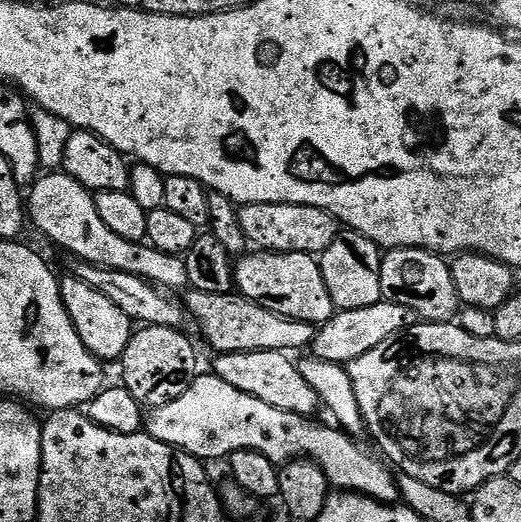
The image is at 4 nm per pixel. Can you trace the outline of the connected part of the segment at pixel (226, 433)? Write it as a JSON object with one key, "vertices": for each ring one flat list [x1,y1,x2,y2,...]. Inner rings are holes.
{"vertices":[[213,372,199,373,184,396,176,396,176,400,168,404,153,407,144,418,145,433,186,451,193,458,226,460,237,450,255,450,275,464,307,458,326,473,331,487,366,494,378,502,397,503,400,482,397,477,394,479,395,471,377,453,369,454,345,430,330,426,317,426,309,417,272,408,272,404,264,404,264,400,248,396,248,392,232,388,232,384,224,384,224,380]]}

